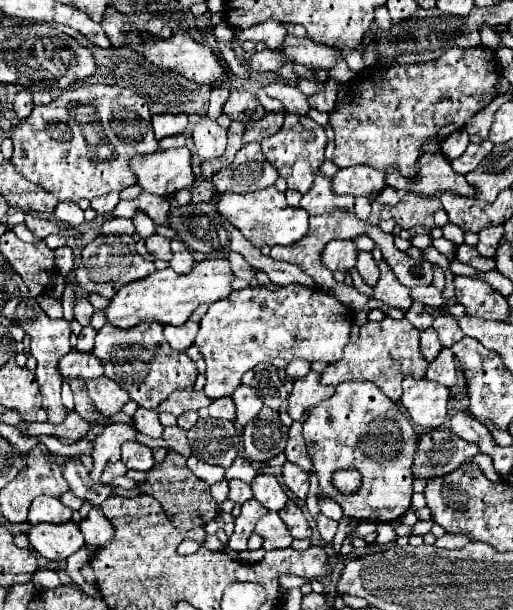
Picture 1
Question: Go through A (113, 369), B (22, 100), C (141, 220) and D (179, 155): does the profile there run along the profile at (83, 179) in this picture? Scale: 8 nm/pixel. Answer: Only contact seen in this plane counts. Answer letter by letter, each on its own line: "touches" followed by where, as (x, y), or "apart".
A: apart
B: touches (28, 115)
C: apart
D: touches (134, 156)

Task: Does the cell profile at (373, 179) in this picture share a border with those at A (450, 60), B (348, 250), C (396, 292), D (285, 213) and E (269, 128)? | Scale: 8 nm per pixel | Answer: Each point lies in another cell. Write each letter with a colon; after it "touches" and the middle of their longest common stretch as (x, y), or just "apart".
A: touches (363, 164)
B: apart
C: apart
D: apart
E: apart

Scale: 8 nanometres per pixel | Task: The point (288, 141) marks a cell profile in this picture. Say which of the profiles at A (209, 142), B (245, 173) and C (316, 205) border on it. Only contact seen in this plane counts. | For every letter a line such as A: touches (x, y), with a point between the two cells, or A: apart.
A: apart
B: touches (268, 160)
C: touches (312, 184)

